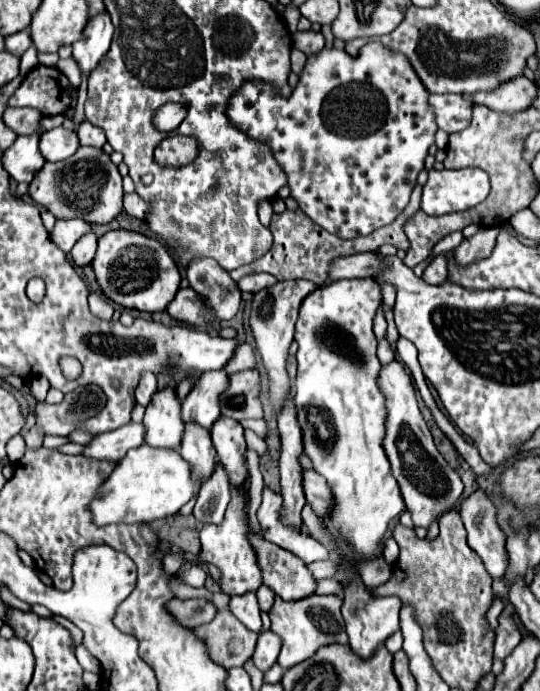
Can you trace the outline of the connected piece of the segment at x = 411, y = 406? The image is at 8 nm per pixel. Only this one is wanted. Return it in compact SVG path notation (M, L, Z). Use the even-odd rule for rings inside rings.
M393 359L389 365L381 365L379 371L379 389L385 395L385 437L383 437L383 449L391 463L393 477L397 479L401 487L401 495L405 499L407 509L413 515L415 527L429 527L433 519L441 517L449 509L455 507L463 493L463 483L455 469L447 465L447 461L437 451L431 431L419 411L415 387L411 383L409 373L405 371L405 365L397 359Z

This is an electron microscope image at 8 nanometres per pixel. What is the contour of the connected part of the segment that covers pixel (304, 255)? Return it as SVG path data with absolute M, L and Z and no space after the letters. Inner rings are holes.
M415 185L413 193L411 193L411 201L407 205L407 209L389 225L381 227L381 229L375 229L371 235L367 237L355 237L355 239L341 239L337 235L331 235L327 233L325 229L321 229L319 225L315 225L301 209L297 211L283 211L283 213L275 213L273 219L271 219L271 233L273 233L273 247L257 261L253 261L251 265L243 265L235 271L231 271L231 277L235 281L239 281L241 277L249 275L249 273L271 273L277 281L283 281L283 279L307 279L307 281L313 281L317 285L323 285L325 279L327 279L327 271L329 271L329 263L335 259L335 257L343 257L343 255L355 255L355 253L365 253L377 250L381 245L385 243L391 243L399 249L407 252L409 248L409 241L404 233L403 226L405 221L409 219L409 215L415 215L421 207L421 185Z

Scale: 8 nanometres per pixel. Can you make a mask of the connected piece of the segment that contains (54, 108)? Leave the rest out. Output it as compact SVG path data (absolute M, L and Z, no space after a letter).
M37 65L23 79L19 89L9 99L11 107L33 107L45 117L59 115L69 109L69 99L63 97L61 71L57 67Z

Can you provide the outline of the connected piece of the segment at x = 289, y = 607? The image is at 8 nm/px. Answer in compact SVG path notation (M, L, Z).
M311 595L299 601L283 601L275 597L275 603L269 611L271 617L271 631L275 631L283 639L283 647L279 653L279 665L283 669L289 669L311 655L319 647L331 645L331 643L347 643L347 633L345 633L345 623L341 617L341 605L343 599L337 595Z

